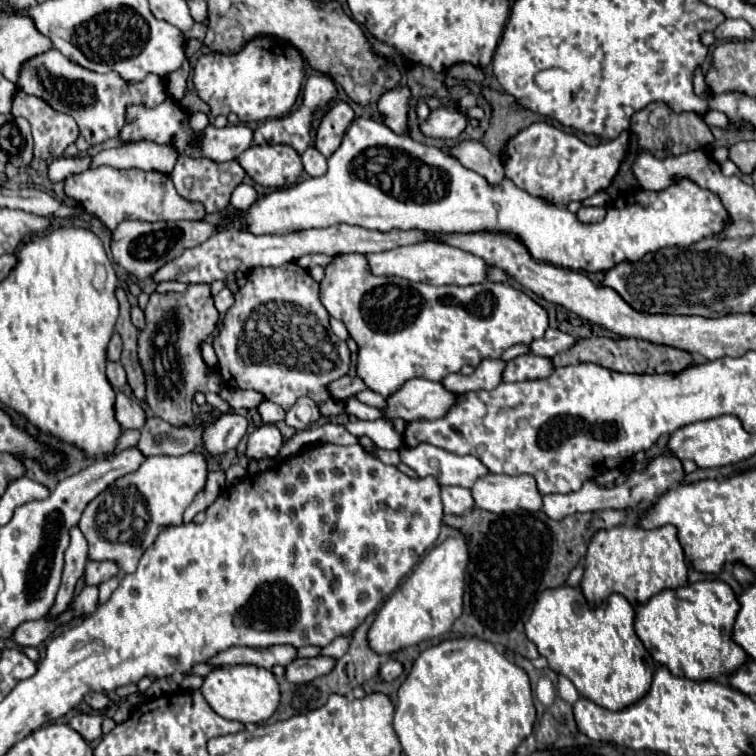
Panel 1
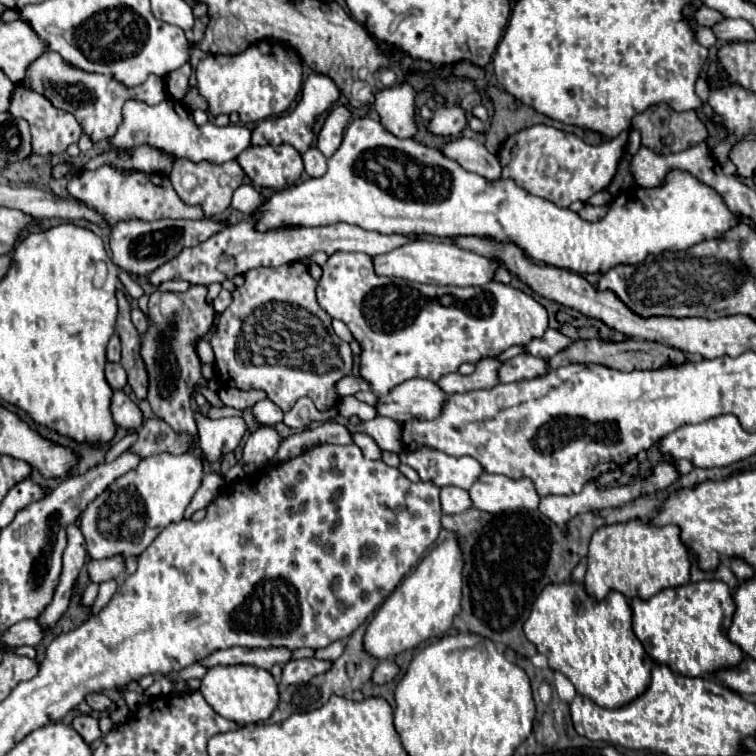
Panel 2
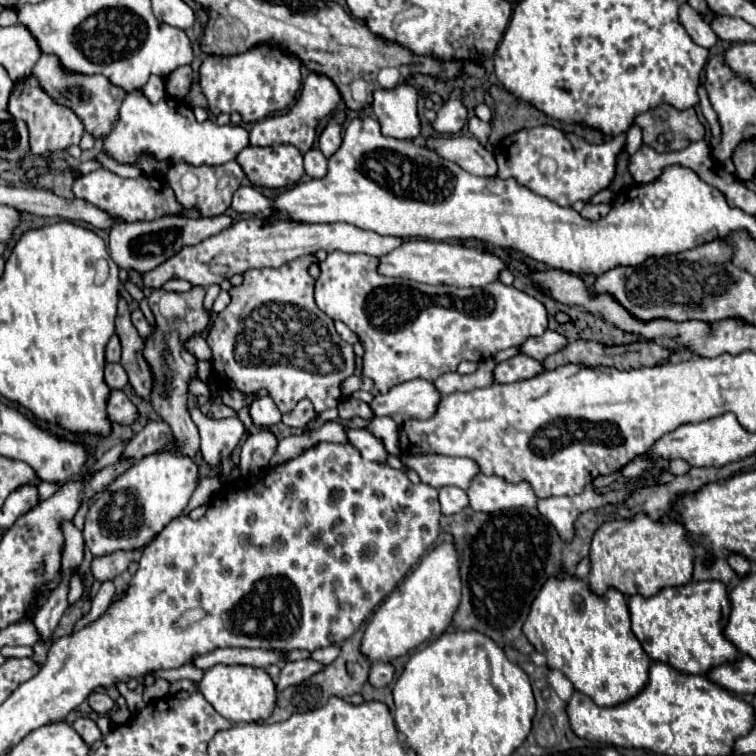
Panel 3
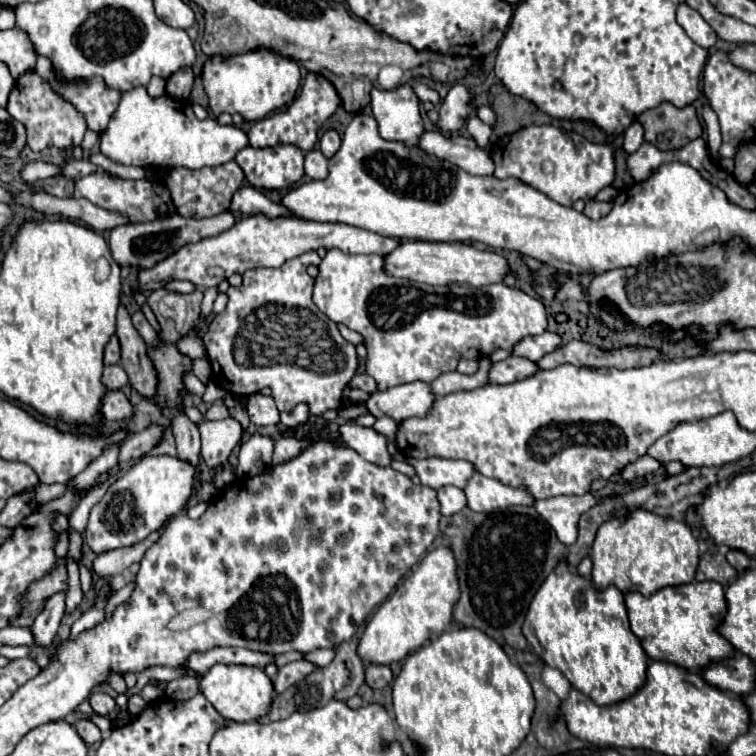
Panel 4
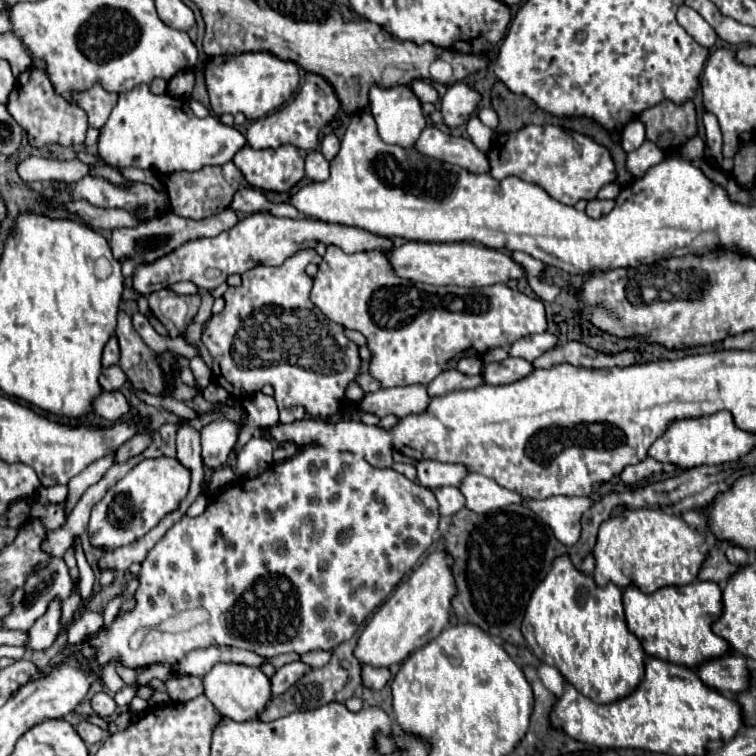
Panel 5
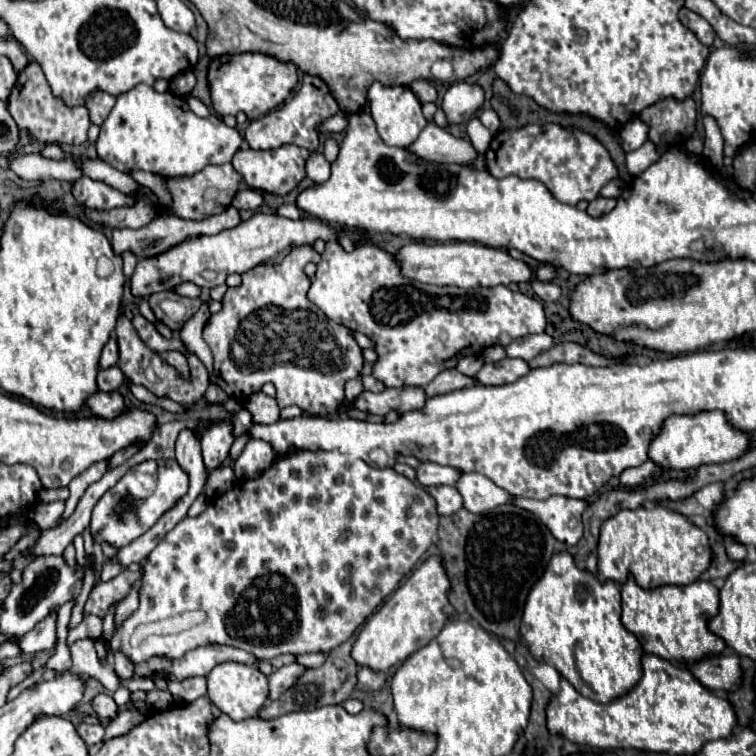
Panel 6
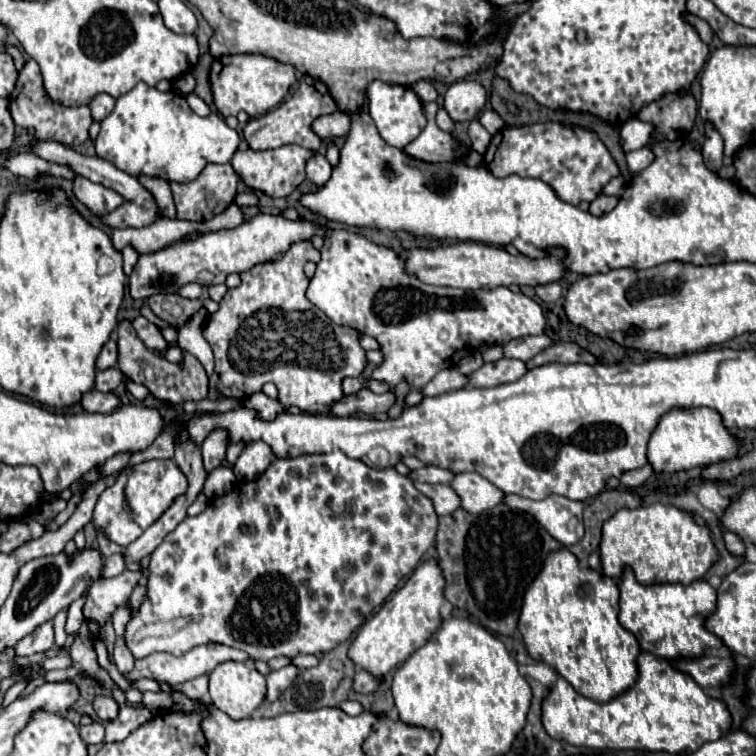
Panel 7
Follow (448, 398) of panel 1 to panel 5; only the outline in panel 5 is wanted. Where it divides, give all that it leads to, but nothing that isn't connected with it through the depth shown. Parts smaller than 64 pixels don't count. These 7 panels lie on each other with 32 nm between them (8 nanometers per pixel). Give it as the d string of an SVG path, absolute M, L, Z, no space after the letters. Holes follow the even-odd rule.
M408 384L408 386L394 386L386 390L378 390L374 394L366 394L360 402L364 412L376 414L378 418L394 414L400 418L408 414L422 414L430 404L428 388L424 384Z

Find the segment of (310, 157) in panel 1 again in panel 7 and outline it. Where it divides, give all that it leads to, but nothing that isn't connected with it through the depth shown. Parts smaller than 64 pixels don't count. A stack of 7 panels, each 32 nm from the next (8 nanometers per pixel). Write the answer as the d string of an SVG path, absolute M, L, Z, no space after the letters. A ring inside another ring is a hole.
M314 152L314 156L306 162L308 180L312 180L316 186L326 184L328 178L330 178L330 172L332 172L332 166L330 166L330 162L326 160L326 156L320 154L320 152Z

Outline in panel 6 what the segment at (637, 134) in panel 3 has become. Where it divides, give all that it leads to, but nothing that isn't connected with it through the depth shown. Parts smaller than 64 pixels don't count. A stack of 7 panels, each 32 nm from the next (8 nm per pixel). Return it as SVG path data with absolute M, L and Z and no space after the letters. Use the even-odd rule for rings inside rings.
M632 118L628 124L624 124L624 128L620 130L620 140L622 140L622 148L624 152L632 152L638 150L646 140L648 140L648 126L638 120Z

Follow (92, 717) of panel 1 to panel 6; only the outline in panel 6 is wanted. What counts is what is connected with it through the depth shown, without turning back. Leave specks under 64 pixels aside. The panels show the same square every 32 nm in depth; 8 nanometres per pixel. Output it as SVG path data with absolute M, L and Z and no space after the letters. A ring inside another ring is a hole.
M80 724L78 734L86 744L98 744L104 740L104 726L102 724Z

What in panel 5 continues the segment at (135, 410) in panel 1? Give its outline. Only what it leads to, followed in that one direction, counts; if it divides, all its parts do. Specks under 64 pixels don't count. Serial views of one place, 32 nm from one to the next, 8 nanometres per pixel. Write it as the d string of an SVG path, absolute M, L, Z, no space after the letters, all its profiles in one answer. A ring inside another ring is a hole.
M118 390L116 392L102 392L94 402L94 410L98 416L102 416L110 422L116 422L130 412L130 404L124 398L124 394Z

